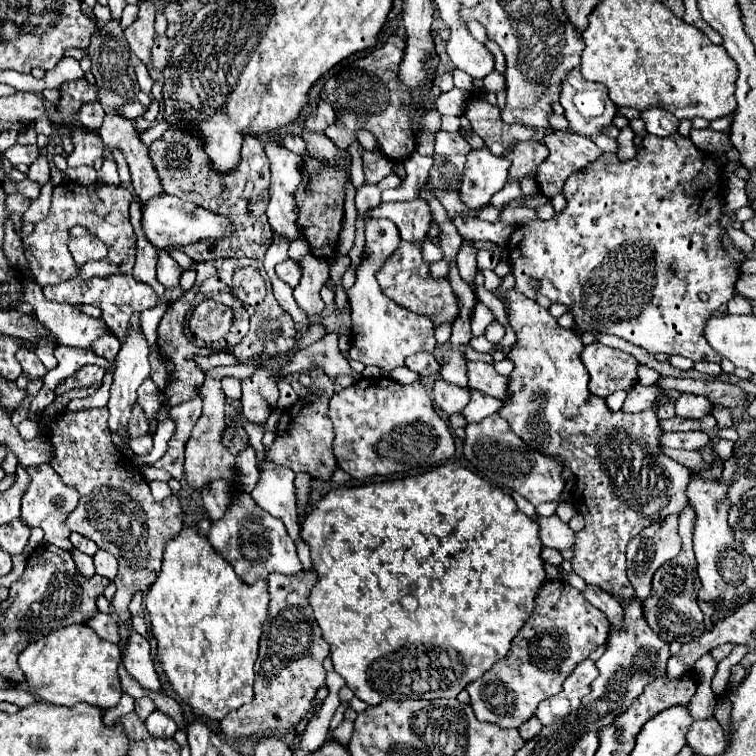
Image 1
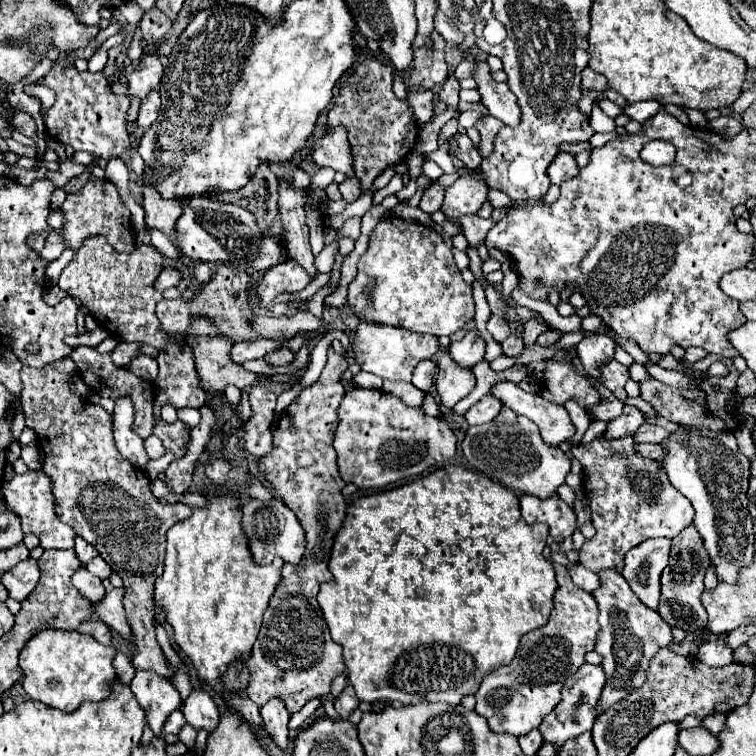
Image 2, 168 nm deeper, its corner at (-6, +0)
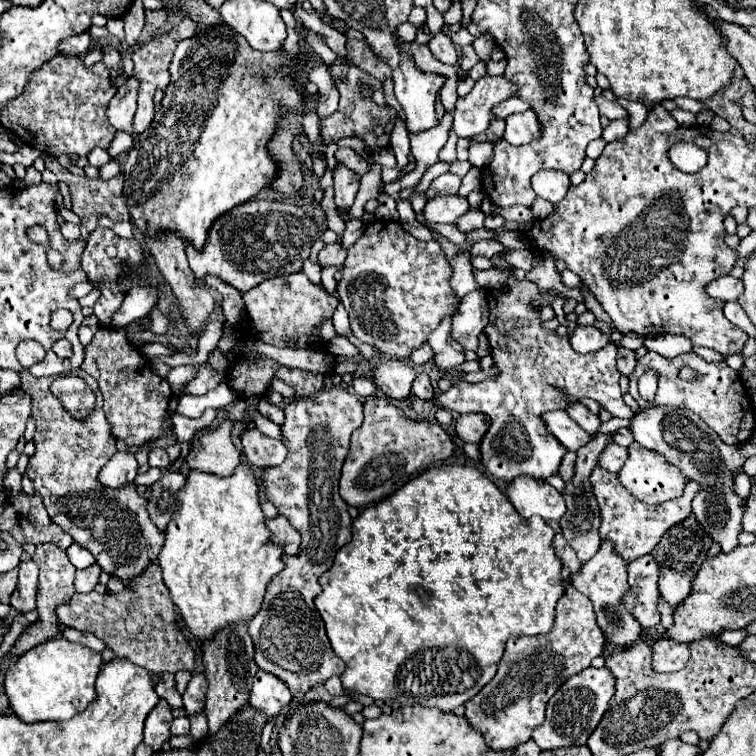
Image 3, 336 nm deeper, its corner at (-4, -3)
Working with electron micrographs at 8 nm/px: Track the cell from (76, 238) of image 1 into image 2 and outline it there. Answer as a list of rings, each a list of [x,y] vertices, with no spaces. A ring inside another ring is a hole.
[[[91,237],[77,251],[77,257],[63,269],[57,285],[87,305],[99,325],[109,329],[109,335],[121,341],[139,341],[163,349],[163,345],[167,345],[167,333],[159,329],[159,319],[155,315],[155,305],[163,295],[153,289],[153,281],[161,271],[163,255],[153,245],[141,243],[131,253],[119,253],[105,237]]]

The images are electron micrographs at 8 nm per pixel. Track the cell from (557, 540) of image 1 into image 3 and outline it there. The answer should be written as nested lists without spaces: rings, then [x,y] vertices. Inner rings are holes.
[[[515,480],[507,486],[507,498],[523,518],[541,516],[545,522],[559,522],[567,512],[565,498],[545,480]]]

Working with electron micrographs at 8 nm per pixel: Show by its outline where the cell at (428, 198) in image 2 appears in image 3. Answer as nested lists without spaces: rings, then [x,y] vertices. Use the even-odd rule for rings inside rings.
[[[447,172],[447,174],[441,174],[439,178],[435,178],[435,180],[431,182],[431,186],[429,186],[429,190],[425,192],[425,196],[427,196],[427,200],[431,200],[431,198],[435,198],[435,196],[453,194],[453,190],[459,190],[459,186],[461,186],[461,178],[455,176],[455,174],[451,174],[451,172]]]

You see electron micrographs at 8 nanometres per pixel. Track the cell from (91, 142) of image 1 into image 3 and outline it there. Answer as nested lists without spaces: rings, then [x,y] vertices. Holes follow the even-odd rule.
[[[57,54],[31,76],[23,96],[5,106],[5,112],[1,112],[1,124],[23,144],[41,152],[53,156],[77,154],[79,158],[85,158],[95,146],[107,150],[115,138],[115,128],[105,116],[115,92],[117,90],[113,90],[109,70],[103,62],[85,68],[81,58]]]

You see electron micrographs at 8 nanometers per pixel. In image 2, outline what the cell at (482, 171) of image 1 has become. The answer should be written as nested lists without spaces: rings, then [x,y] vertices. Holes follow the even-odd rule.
[[[477,171],[475,177],[459,177],[453,185],[445,189],[441,211],[447,219],[455,221],[463,215],[473,215],[479,211],[479,207],[487,201],[487,183],[483,179],[483,173]]]

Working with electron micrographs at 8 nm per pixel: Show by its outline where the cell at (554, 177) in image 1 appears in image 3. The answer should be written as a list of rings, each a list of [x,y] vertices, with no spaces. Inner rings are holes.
[[[541,170],[533,176],[535,194],[553,202],[553,204],[565,198],[569,186],[571,186],[569,174],[565,174],[561,170]]]

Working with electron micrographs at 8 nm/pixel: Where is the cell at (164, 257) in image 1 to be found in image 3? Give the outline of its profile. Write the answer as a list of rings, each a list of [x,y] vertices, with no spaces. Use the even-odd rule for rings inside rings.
[[[133,286],[121,308],[115,312],[113,316],[113,326],[127,326],[129,322],[137,320],[137,318],[143,318],[151,312],[151,308],[157,304],[159,300],[159,290],[155,286]]]

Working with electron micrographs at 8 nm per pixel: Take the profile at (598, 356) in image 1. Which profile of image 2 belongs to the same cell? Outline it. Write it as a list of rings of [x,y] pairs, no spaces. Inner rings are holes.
[[[589,333],[585,335],[579,343],[577,343],[577,353],[583,361],[583,367],[587,369],[587,373],[601,383],[601,375],[599,375],[599,365],[613,359],[613,351],[615,351],[615,341],[607,335],[601,333]]]

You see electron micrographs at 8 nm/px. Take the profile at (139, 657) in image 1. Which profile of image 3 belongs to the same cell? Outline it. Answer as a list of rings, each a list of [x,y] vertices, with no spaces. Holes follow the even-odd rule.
[[[161,700],[145,720],[145,740],[143,742],[151,746],[153,750],[161,750],[161,744],[171,738],[171,732],[169,732],[171,720],[173,720],[171,706],[165,700]]]

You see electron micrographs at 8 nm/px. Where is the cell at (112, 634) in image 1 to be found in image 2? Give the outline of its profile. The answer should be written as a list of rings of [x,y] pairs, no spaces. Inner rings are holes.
[[[83,621],[77,631],[95,637],[95,641],[99,641],[101,645],[107,645],[107,647],[113,645],[113,643],[111,643],[111,641],[113,641],[111,629],[109,629],[105,623],[101,623],[101,621]]]

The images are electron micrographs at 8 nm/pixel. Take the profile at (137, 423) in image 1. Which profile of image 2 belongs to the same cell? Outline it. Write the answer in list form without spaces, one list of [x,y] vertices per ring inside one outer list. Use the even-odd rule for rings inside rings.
[[[77,347],[71,355],[71,359],[75,361],[79,373],[83,375],[83,381],[87,385],[91,385],[91,389],[103,398],[111,398],[115,400],[122,395],[129,395],[135,407],[135,421],[133,421],[133,431],[145,439],[153,433],[153,403],[155,403],[155,385],[144,381],[137,377],[129,369],[123,367],[115,367],[115,363],[111,363],[111,353],[97,353],[95,347]]]

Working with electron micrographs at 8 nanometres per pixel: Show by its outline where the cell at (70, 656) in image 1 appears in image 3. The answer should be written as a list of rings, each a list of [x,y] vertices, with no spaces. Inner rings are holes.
[[[63,636],[47,640],[25,652],[5,672],[5,692],[9,704],[23,722],[69,720],[73,714],[85,710],[95,698],[95,678],[103,666],[101,654],[83,644],[73,644]]]

